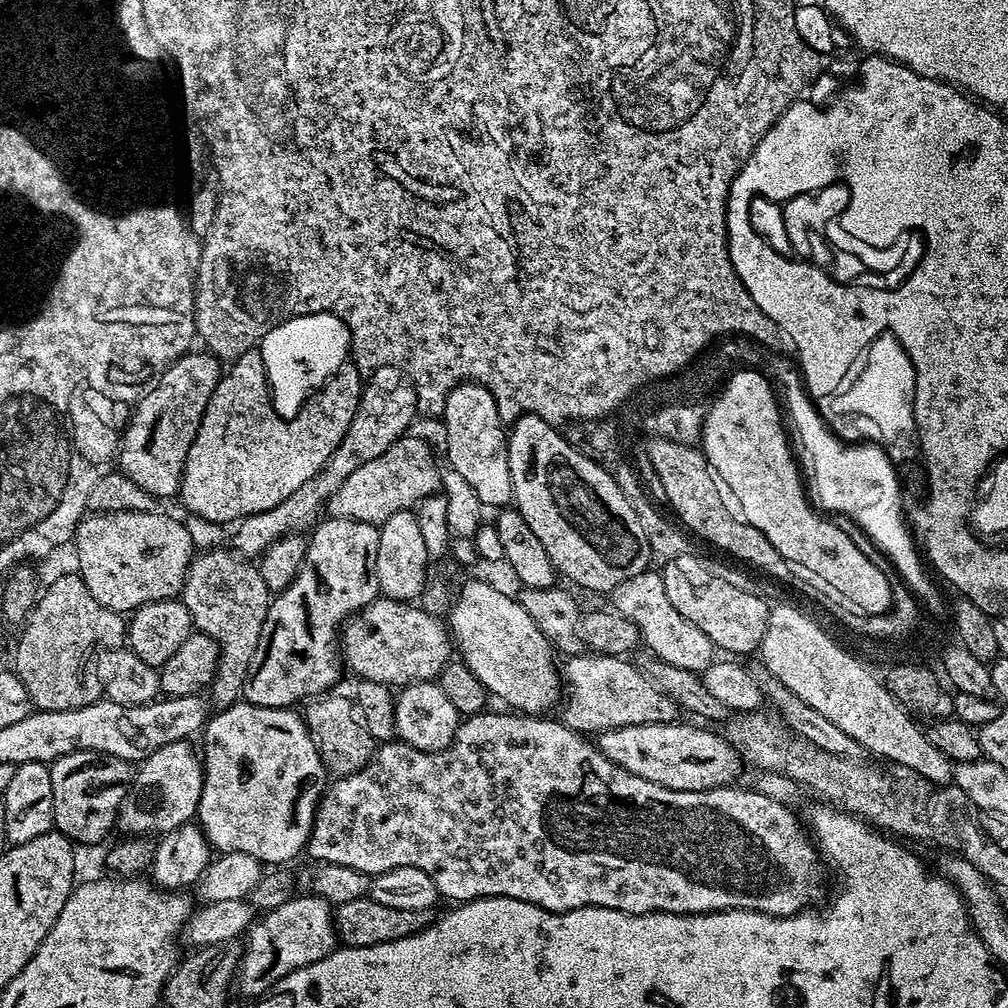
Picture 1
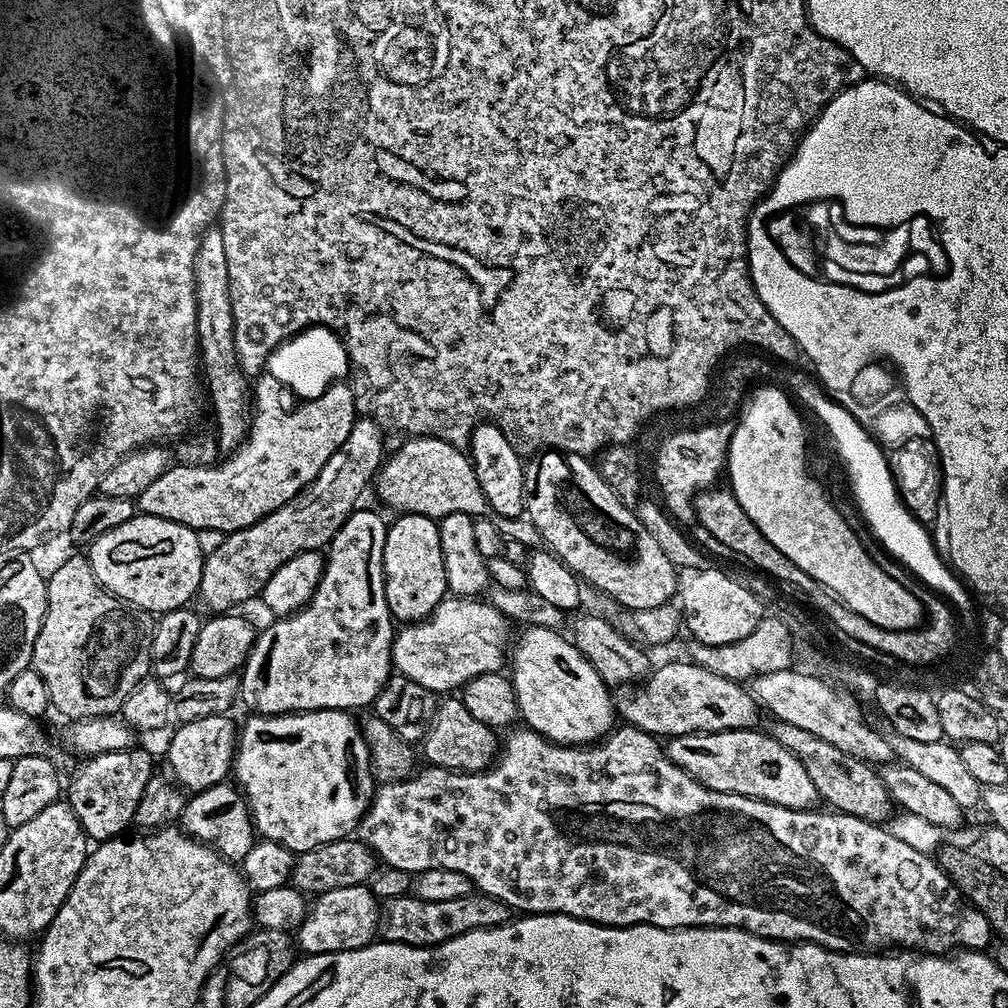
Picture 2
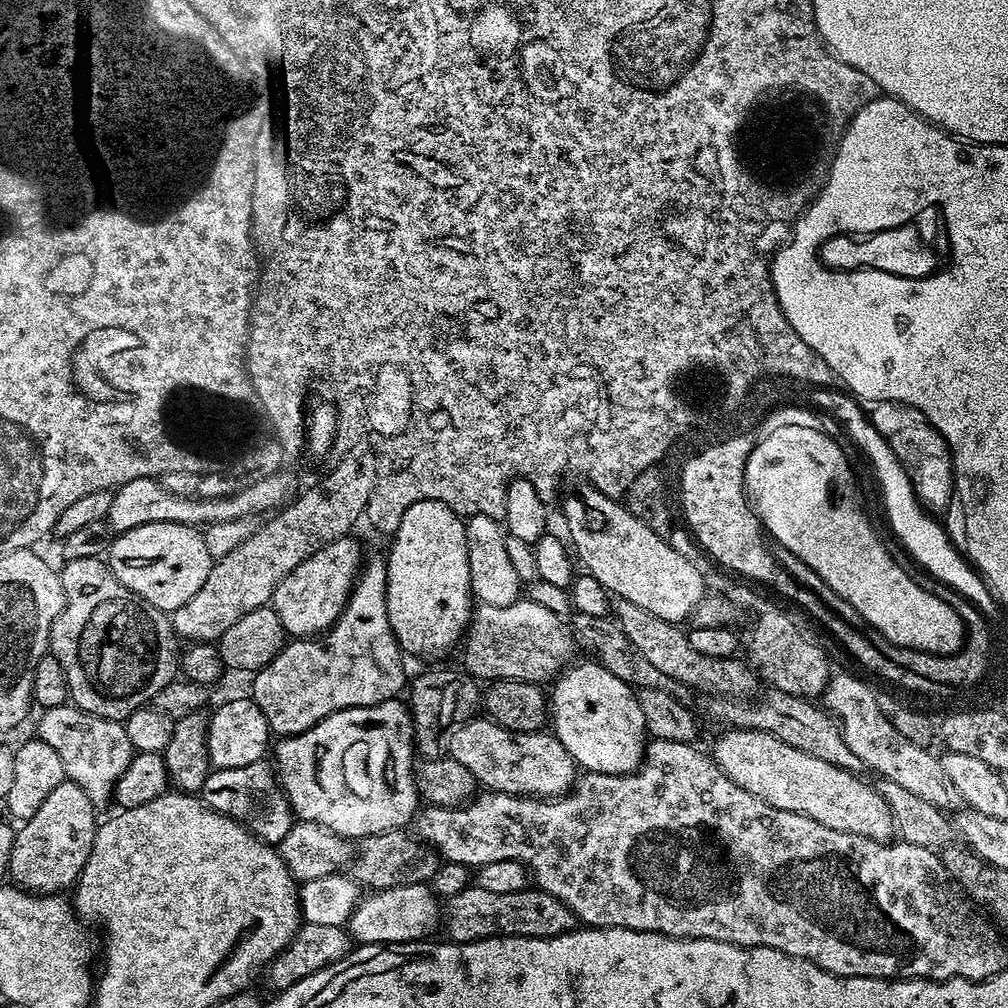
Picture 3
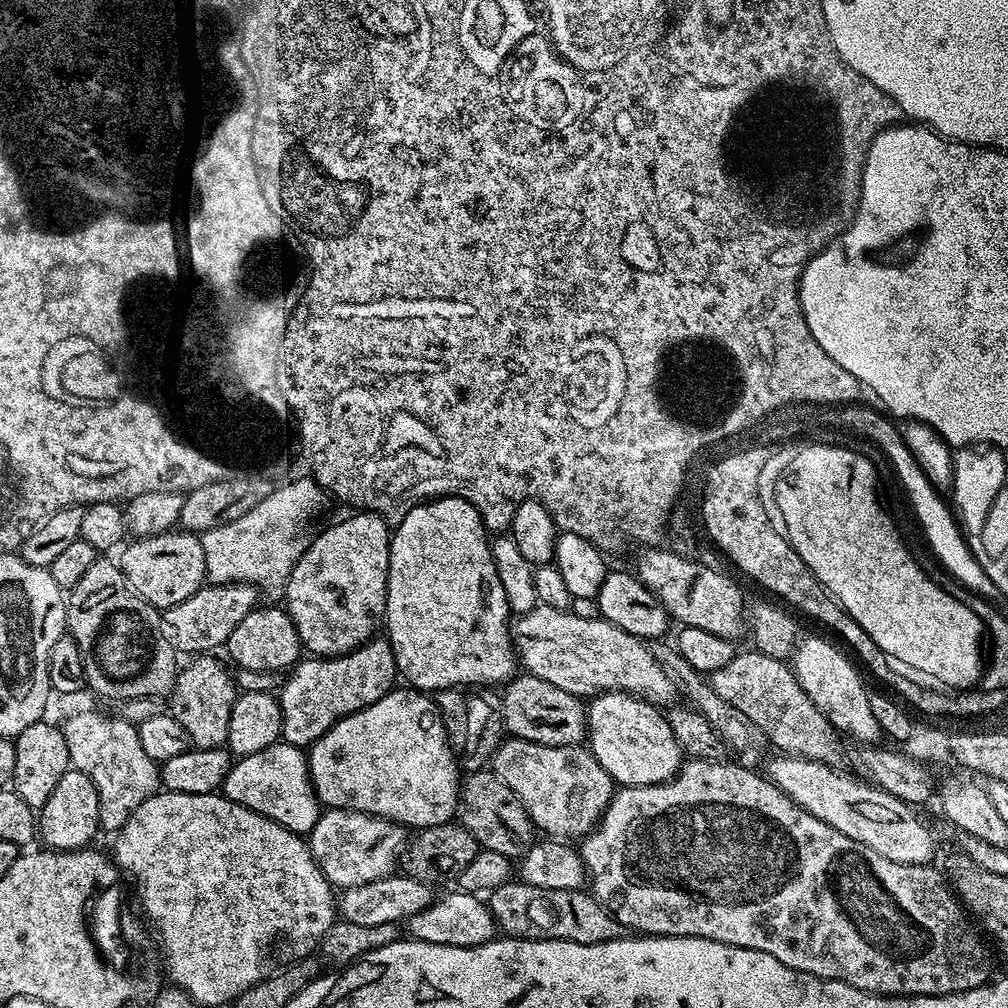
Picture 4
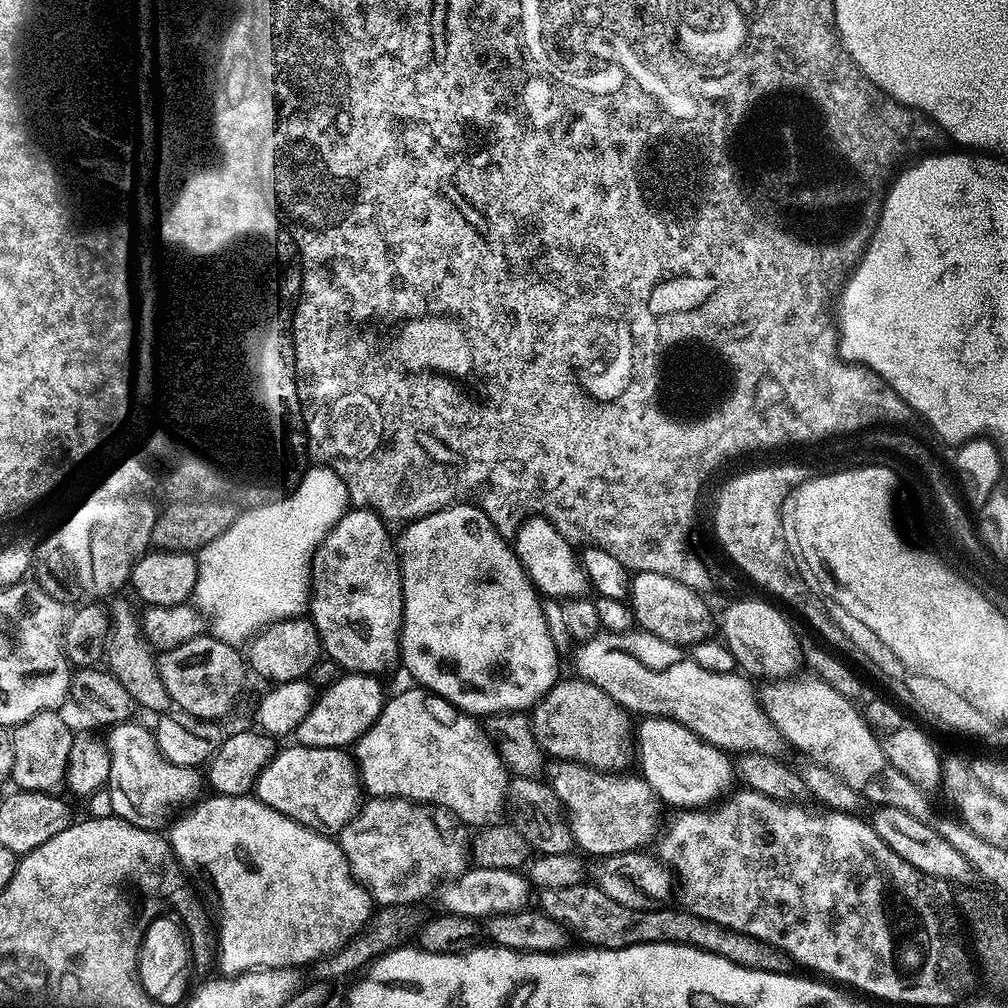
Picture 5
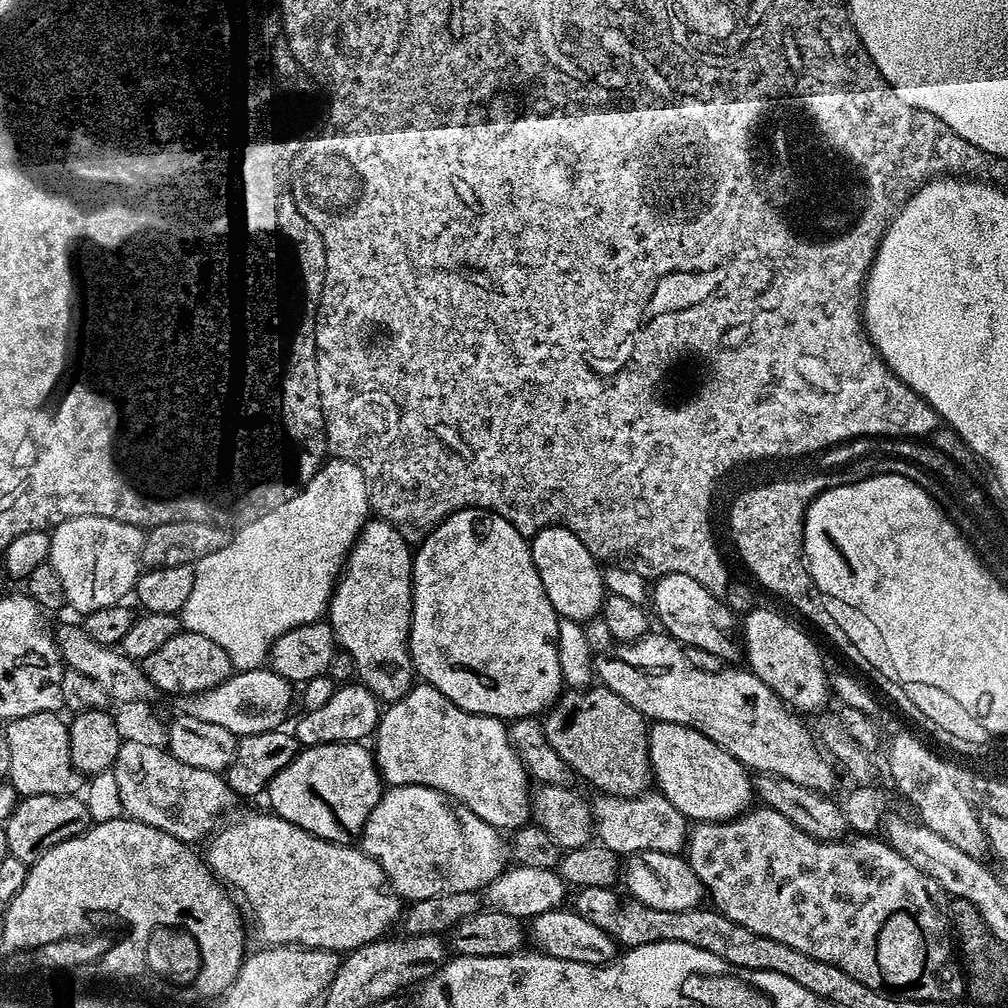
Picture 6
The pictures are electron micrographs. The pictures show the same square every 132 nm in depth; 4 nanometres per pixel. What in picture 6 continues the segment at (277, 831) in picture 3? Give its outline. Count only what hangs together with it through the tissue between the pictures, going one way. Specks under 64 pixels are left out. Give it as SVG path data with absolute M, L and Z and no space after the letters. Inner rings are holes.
M363 743L355 744L319 744L313 748L305 747L296 757L268 783L266 797L272 805L271 811L282 819L296 824L302 830L314 834L323 840L333 842L351 841L351 836L359 837L370 812L379 802L382 793L382 777L373 753L364 749Z

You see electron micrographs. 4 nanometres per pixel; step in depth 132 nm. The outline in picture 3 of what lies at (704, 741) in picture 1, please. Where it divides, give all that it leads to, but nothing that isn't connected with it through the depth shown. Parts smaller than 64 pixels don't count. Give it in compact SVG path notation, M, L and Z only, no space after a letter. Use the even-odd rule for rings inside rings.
M744 728L726 732L717 738L710 755L724 775L742 786L742 790L778 810L814 818L814 822L822 822L822 826L830 826L830 830L842 830L871 840L893 839L891 808L871 783L863 784L859 780L859 775L811 757L769 733Z

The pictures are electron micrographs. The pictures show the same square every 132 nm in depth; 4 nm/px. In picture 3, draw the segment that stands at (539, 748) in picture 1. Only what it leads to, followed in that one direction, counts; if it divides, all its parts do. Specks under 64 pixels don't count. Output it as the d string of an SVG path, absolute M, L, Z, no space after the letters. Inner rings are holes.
M649 739L644 759L635 772L607 776L604 772L585 771L569 791L555 798L512 796L509 792L491 790L481 793L480 797L477 795L455 808L421 807L414 817L415 839L435 849L441 861L464 864L472 870L499 860L513 860L525 865L530 873L531 883L540 891L563 900L564 905L575 914L577 921L585 925L594 928L629 928L635 932L659 932L661 936L674 936L682 940L717 940L738 944L742 948L773 948L782 954L790 954L817 964L819 968L824 968L835 976L873 976L879 980L988 980L1005 971L1004 944L1000 941L1002 936L990 923L987 915L981 914L976 920L976 952L972 952L972 944L968 944L968 940L972 940L972 932L964 932L964 928L972 928L972 924L964 924L964 908L969 901L958 894L955 887L949 886L948 871L933 849L905 842L871 840L842 830L830 830L830 826L822 826L822 822L814 822L814 818L778 810L762 802L754 794L742 790L742 786L724 775L711 755L704 753L703 756L692 744ZM895 892L900 892L892 900L896 907L896 920L888 921L888 896Z

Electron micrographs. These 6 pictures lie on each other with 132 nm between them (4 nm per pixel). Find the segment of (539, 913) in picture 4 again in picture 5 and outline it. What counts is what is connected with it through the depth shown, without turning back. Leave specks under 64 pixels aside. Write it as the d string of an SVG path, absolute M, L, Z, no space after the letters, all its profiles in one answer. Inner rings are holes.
M579 882L564 889L546 889L539 893L539 911L567 929L585 945L593 948L625 948L635 944L691 944L704 952L713 952L743 968L753 968L763 972L788 972L790 961L783 952L769 947L761 940L730 932L698 919L691 911L651 906L631 909L622 906L613 898L608 898L593 883Z

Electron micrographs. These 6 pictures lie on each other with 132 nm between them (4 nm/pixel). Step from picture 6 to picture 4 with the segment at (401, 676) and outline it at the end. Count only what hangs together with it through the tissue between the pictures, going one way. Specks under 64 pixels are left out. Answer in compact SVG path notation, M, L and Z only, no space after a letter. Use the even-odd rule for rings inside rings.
M367 510L352 515L356 516L348 516L311 537L282 592L301 645L316 658L353 652L373 639L386 620L390 524L385 517Z

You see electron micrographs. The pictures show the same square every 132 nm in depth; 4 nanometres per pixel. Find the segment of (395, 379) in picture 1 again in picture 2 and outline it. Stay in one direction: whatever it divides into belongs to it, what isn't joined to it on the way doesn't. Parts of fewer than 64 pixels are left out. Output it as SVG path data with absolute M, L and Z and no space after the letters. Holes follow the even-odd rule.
M357 418L346 442L342 442L342 446L338 446L338 450L332 455L330 462L326 462L326 466L322 466L322 470L312 479L312 483L307 488L303 488L297 496L290 498L290 502L278 506L278 510L266 514L258 522L237 532L227 533L222 546L219 546L218 550L214 550L213 553L205 555L198 596L199 599L204 599L209 613L224 614L229 610L239 609L236 608L239 604L244 604L247 600L254 599L255 596L257 599L263 593L266 582L270 582L270 574L274 574L274 570L278 570L278 566L290 562L290 558L303 552L315 552L323 549L332 541L334 534L346 522L348 515L357 511L359 504L356 503L359 502L360 495L367 488L369 491L370 485L375 481L377 472L380 471L380 467L386 459L383 431L385 432L385 429L375 419Z

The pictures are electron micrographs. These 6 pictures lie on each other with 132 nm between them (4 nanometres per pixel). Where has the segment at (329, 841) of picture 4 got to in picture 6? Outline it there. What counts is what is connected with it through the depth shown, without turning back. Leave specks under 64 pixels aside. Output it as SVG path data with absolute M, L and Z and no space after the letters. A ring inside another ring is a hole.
M421 784L391 785L381 793L379 802L375 804L374 810L370 812L370 817L364 823L364 828L360 835L360 848L361 851L364 851L368 856L379 862L383 868L383 872L387 875L388 883L392 890L401 899L411 902L413 900L421 900L422 898L432 898L437 894L476 892L486 888L508 866L508 846L505 839L503 842L501 836L503 835L499 832L499 829L482 821L476 814L463 805L453 804L449 797L436 788L424 787Z

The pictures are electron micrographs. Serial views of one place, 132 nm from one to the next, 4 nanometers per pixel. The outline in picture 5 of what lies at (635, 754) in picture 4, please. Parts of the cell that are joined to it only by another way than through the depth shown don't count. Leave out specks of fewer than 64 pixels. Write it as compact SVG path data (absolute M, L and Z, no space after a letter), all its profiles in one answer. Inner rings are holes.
M650 716L639 722L640 729L636 732L636 744L640 747L638 772L661 801L664 799L668 804L677 804L677 809L687 810L709 805L729 791L728 783L734 780L734 770L721 749L707 744L676 720Z

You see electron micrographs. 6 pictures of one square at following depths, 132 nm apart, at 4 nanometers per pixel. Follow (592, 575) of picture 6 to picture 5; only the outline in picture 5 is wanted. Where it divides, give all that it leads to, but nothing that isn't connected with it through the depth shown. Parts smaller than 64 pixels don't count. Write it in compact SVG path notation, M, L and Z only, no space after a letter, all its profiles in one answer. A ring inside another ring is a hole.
M532 514L521 523L514 537L514 551L533 588L545 597L583 596L589 591L587 572L577 549L545 516Z

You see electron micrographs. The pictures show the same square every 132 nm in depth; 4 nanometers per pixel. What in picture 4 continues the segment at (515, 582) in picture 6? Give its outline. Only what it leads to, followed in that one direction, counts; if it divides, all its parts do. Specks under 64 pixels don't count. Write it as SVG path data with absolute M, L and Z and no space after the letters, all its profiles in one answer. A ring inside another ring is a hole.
M442 496L435 500L418 504L399 517L397 526L391 533L390 539L390 566L388 567L388 589L386 590L386 639L392 645L392 653L396 659L396 671L404 676L411 687L424 694L435 694L444 691L445 688L464 690L467 684L500 684L511 681L518 672L518 653L514 647L514 636L510 631L510 624L504 619L510 616L508 600L504 597L504 587L500 585L496 563L492 557L492 545L490 535L484 529L485 517L469 500L463 500L460 496Z

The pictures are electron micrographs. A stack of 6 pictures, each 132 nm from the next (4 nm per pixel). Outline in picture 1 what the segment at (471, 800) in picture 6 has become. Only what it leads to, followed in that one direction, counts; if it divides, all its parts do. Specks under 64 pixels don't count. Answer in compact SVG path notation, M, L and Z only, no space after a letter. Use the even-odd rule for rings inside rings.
M247 702L231 704L229 708L217 711L205 723L202 729L204 736L204 752L202 748L202 763L204 765L204 785L202 786L202 798L200 799L200 811L198 813L198 825L208 839L211 847L217 853L240 851L242 854L250 854L264 866L284 866L287 860L295 858L299 852L303 853L308 847L308 835L312 833L312 827L316 821L316 810L320 806L321 799L326 791L324 776L326 769L324 759L316 748L312 736L308 733L308 723L303 715L292 708L267 708Z

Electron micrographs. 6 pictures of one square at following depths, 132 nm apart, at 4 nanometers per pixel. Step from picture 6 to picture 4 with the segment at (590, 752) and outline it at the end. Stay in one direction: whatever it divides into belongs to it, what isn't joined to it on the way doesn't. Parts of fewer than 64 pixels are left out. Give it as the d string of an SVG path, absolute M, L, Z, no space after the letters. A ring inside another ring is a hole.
M527 674L517 675L504 690L502 719L505 729L515 739L538 742L542 746L576 746L587 737L588 710L581 697Z

